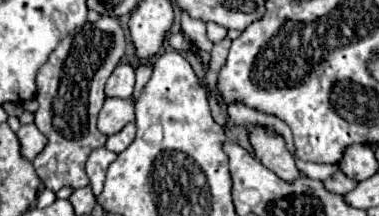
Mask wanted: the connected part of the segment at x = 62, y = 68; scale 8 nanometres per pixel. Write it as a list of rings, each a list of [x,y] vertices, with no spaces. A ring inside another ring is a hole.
[[[101,17],[97,23],[87,23],[71,31],[71,35],[57,45],[49,61],[39,69],[35,83],[39,101],[35,125],[45,133],[47,145],[33,159],[33,167],[47,189],[81,189],[89,185],[87,173],[83,171],[87,155],[93,149],[103,147],[107,141],[107,137],[97,129],[97,115],[105,101],[105,81],[121,61],[123,53],[125,33],[119,21],[113,17]]]

